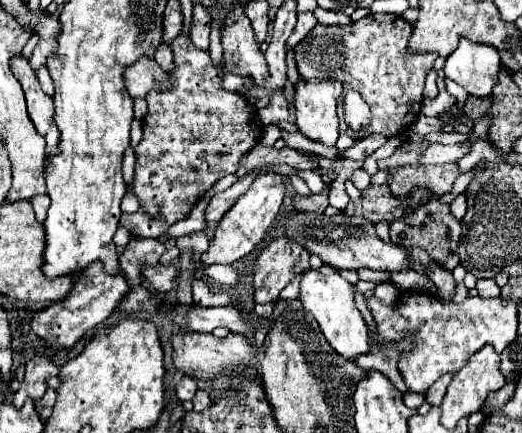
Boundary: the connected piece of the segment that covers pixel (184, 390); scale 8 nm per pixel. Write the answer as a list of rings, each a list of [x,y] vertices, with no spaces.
[[[181,377],[179,383],[175,385],[175,393],[177,393],[177,397],[179,397],[181,401],[193,399],[195,391],[197,391],[197,381],[191,379],[191,377]]]

